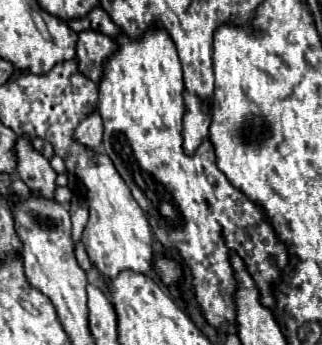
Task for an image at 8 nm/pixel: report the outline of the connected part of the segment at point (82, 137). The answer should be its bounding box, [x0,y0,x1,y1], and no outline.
[73,112,103,150]

